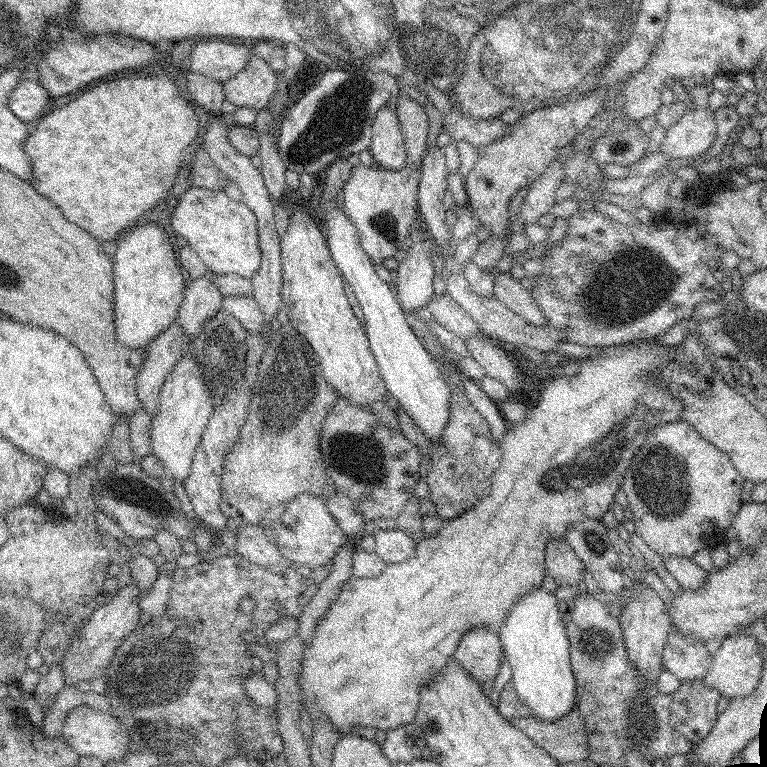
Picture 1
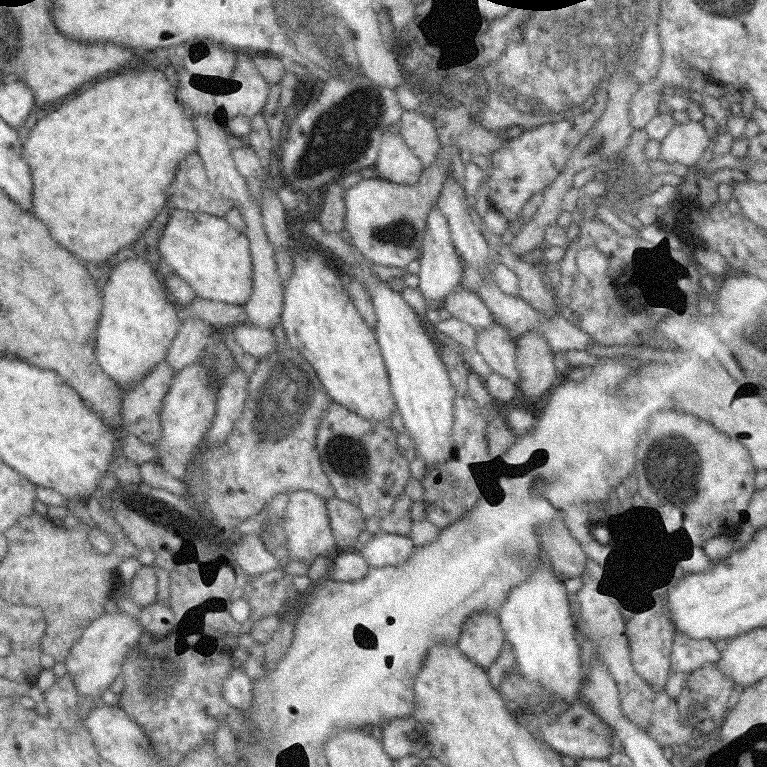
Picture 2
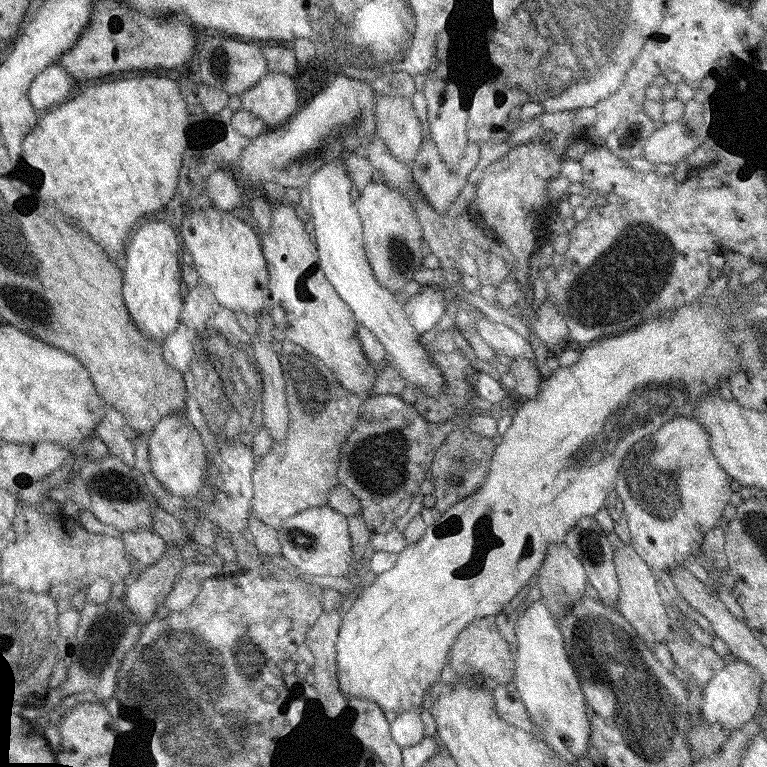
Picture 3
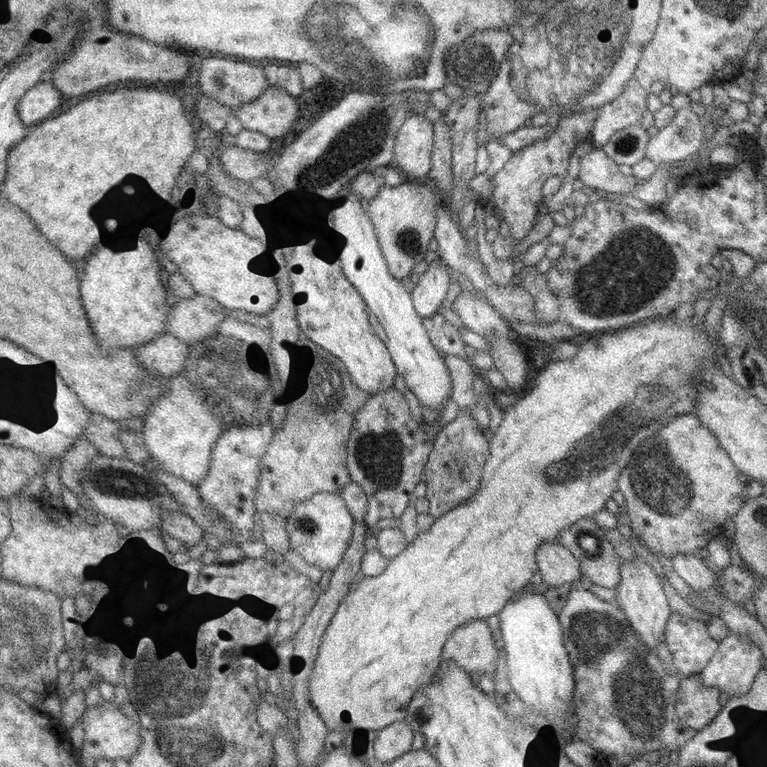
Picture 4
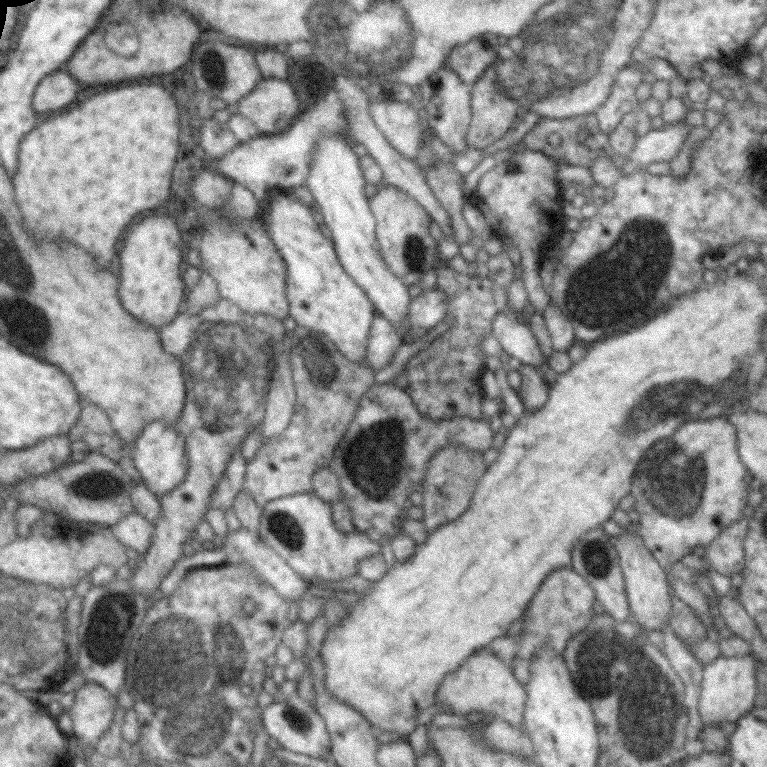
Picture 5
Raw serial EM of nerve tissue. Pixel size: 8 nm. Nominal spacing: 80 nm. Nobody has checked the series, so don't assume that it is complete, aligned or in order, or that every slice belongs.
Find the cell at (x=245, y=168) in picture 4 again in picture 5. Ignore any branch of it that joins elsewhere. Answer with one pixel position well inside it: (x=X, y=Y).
(x=216, y=138)

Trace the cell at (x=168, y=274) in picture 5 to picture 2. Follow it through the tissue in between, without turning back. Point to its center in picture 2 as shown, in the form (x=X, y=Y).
(x=140, y=325)

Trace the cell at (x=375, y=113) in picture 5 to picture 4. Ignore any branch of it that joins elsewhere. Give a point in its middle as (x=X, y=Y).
(x=414, y=147)

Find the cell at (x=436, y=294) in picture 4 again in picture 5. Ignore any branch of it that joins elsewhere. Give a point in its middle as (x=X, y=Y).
(x=428, y=309)

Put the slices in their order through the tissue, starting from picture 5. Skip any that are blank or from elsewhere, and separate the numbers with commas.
5, 3, 4, 1, 2

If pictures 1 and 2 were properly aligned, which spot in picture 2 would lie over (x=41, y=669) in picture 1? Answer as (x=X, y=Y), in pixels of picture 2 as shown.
(x=58, y=670)

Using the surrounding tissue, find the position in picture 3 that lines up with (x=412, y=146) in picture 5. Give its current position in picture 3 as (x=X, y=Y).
(x=408, y=141)

